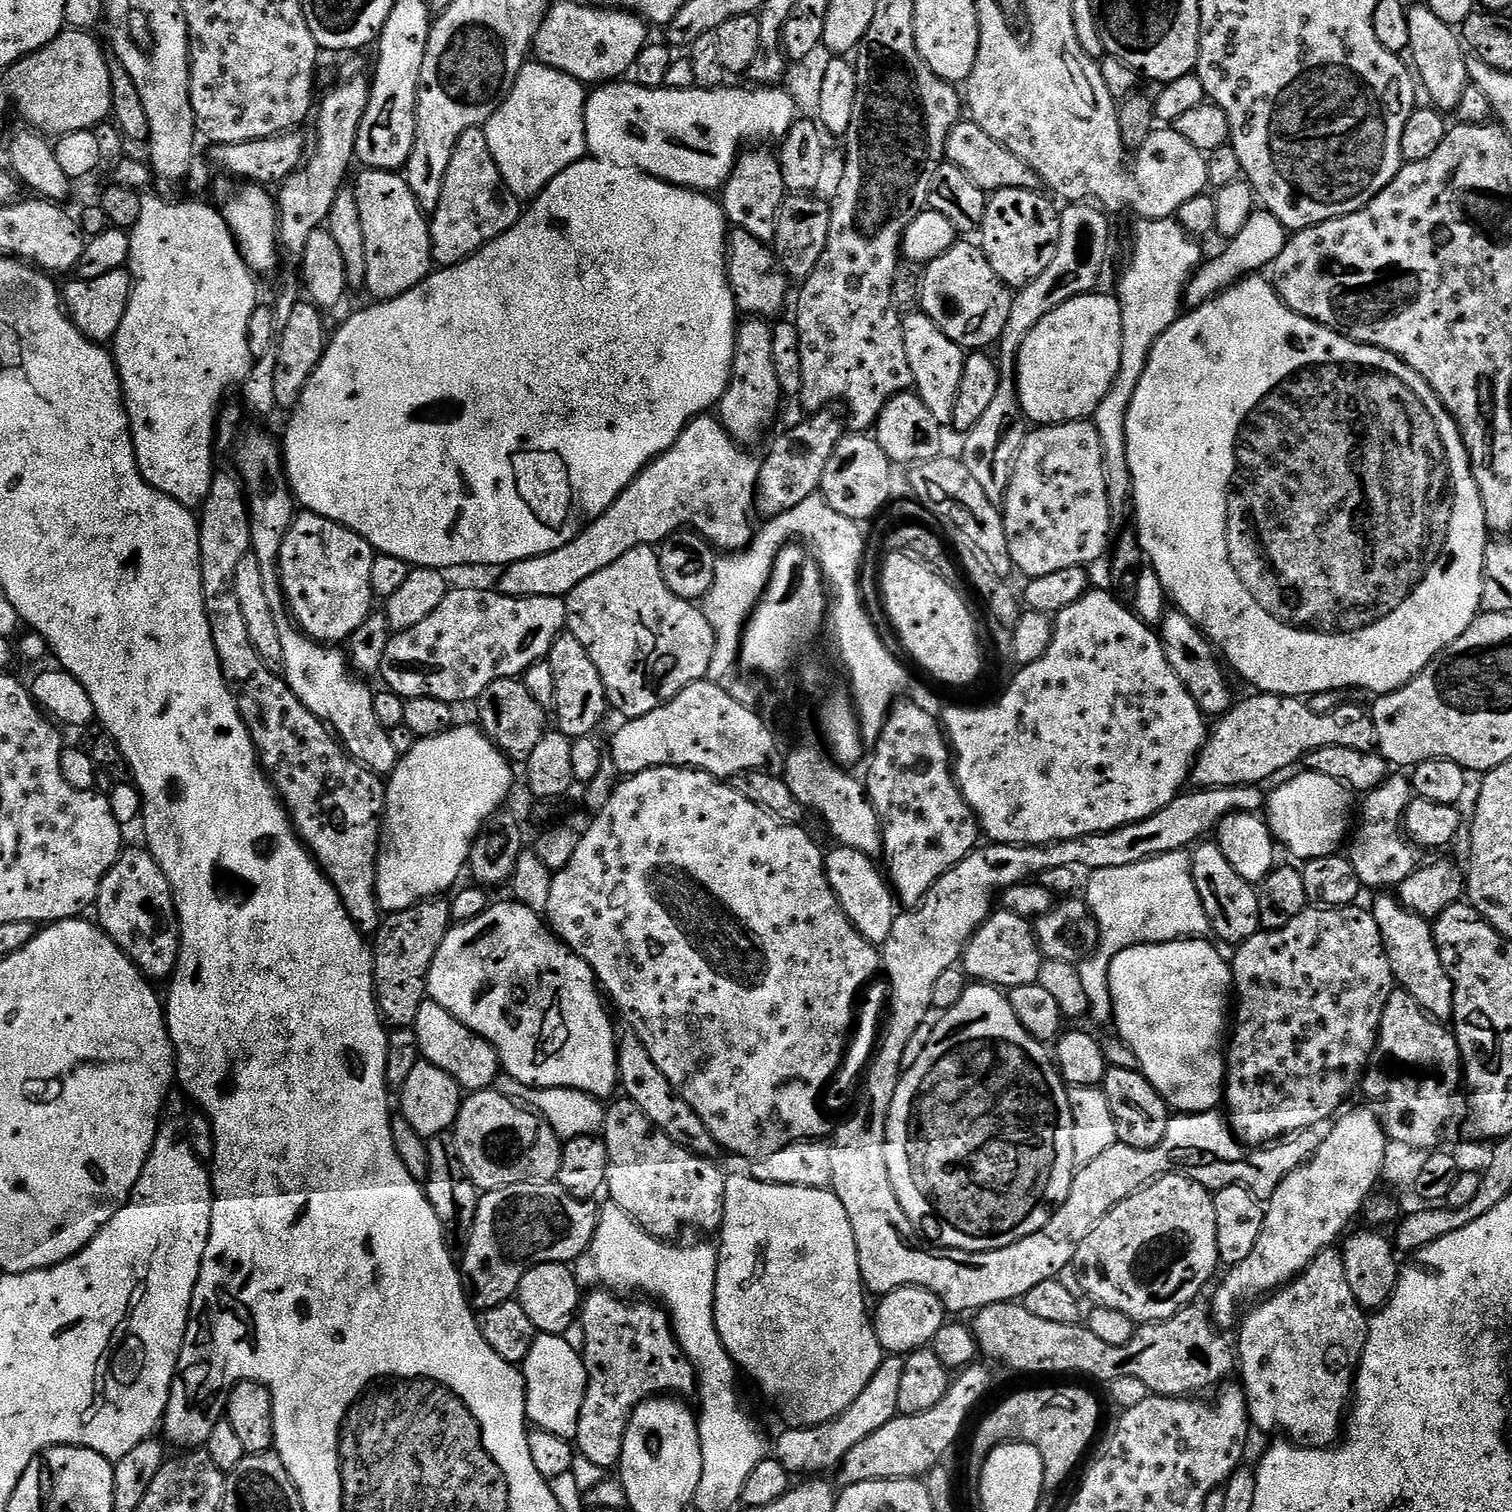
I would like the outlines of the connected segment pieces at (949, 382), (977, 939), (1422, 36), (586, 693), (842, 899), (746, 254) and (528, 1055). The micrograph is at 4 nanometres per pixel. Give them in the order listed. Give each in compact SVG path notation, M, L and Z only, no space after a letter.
M913 310L900 321L902 338L906 342L906 359L910 361L910 374L917 396L926 402L930 414L938 418L941 426L951 425L954 418L954 402L958 398L958 386L962 386L962 370L966 359L965 349L955 344L925 312Z
M996 910L969 938L964 947L962 967L964 975L973 981L1007 990L1037 983L1041 979L1040 960L1042 953L1033 921L1013 912Z
M1427 6L1409 7L1408 21L1410 22L1410 42L1407 55L1412 56L1410 64L1422 85L1423 95L1425 92L1432 99L1429 100L1431 107L1441 113L1455 113L1459 106L1461 92L1470 84L1468 78L1469 53L1462 43L1457 29L1442 22L1442 19L1438 18Z
M561 634L557 638L552 649L548 651L546 663L550 666L551 673L554 674L554 702L552 708L554 713L556 712L555 731L561 732L563 736L568 736L572 741L583 736L592 736L595 733L595 728L603 722L604 715L609 715L610 712L608 695L602 686L602 676L598 674L598 666L594 666L594 662L590 662L590 654L586 654L582 642L578 642L578 638L574 638L570 634Z
M833 846L824 857L824 873L830 882L832 892L838 898L840 909L850 922L872 944L882 946L894 930L898 915L898 901L886 879L885 873L876 869L877 861L856 849Z
M732 228L726 241L726 263L730 290L741 313L748 312L744 314L756 318L773 318L783 310L790 281L780 267L775 251L765 241L754 238L754 234L745 228Z
M517 902L510 904L489 903L484 912L477 917L464 923L457 923L449 928L446 938L442 938L442 946L438 946L438 954L434 954L434 962L430 966L428 975L428 996L438 1002L458 1022L476 1033L477 1036L486 1038L496 1047L496 1053L500 1059L501 1069L507 1075L512 1076L518 1082L522 1082L527 1088L573 1088L579 1092L585 1092L597 1098L605 1098L612 1091L617 1091L620 1082L620 1071L618 1070L618 1030L612 1026L612 1020L604 1009L605 997L598 987L598 981L592 972L592 967L576 952L572 951L542 919L541 913L528 909L526 905Z

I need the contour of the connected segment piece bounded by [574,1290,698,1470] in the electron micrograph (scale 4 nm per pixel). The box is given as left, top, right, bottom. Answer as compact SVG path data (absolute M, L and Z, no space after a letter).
M592 1290L583 1297L582 1311L578 1316L578 1323L584 1327L582 1355L588 1385L582 1404L582 1414L578 1418L578 1434L574 1444L579 1455L585 1456L590 1462L594 1462L595 1466L605 1470L615 1469L619 1465L620 1444L624 1441L628 1420L643 1400L651 1400L653 1396L661 1394L675 1394L680 1398L688 1398L688 1395L691 1392L693 1395L698 1388L696 1371L690 1358L686 1358L682 1346L676 1341L668 1313L663 1307L652 1302L631 1304L628 1300L631 1299L621 1298L608 1290Z

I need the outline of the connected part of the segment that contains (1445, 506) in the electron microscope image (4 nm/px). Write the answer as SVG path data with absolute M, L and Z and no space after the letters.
M1251 274L1251 275L1249 275L1249 276L1245 276L1245 277L1244 277L1244 279L1242 279L1242 280L1238 280L1238 281L1236 281L1236 283L1235 283L1235 284L1233 284L1233 285L1232 285L1232 287L1230 287L1230 288L1226 288L1226 289L1224 289L1224 291L1223 291L1223 292L1221 292L1221 293L1220 293L1220 295L1218 295L1218 296L1213 296L1213 297L1212 297L1212 299L1211 299L1211 300L1208 300L1208 301L1207 301L1207 302L1205 302L1205 303L1204 303L1204 304L1197 304L1197 305L1195 305L1195 307L1193 307L1193 308L1192 308L1192 309L1191 309L1191 310L1188 310L1188 311L1192 311L1192 312L1188 312L1188 311L1185 311L1185 312L1184 312L1184 313L1183 313L1183 314L1182 314L1182 315L1181 315L1181 316L1180 316L1180 317L1179 317L1179 318L1178 318L1178 319L1176 319L1176 320L1175 320L1175 321L1174 321L1174 322L1173 322L1173 323L1172 323L1172 324L1171 324L1171 326L1170 326L1170 327L1169 327L1169 328L1168 328L1168 329L1167 329L1167 330L1165 330L1165 331L1164 331L1164 333L1163 333L1163 334L1162 334L1162 338L1158 338L1158 342L1154 342L1154 346L1153 346L1153 347L1152 347L1152 349L1151 349L1151 350L1150 350L1150 354L1149 354L1149 355L1148 355L1148 361L1147 361L1147 362L1146 362L1146 368L1145 368L1145 369L1144 369L1144 370L1142 370L1142 380L1141 380L1141 381L1140 381L1140 382L1138 382L1138 390L1134 390L1134 398L1133 398L1133 399L1132 399L1132 401L1131 401L1131 402L1130 402L1130 410L1129 410L1129 411L1128 411L1128 413L1127 413L1127 414L1126 414L1126 454L1127 454L1127 455L1128 455L1128 469L1129 469L1129 470L1130 470L1130 474L1131 474L1131 475L1132 475L1132 494L1131 494L1131 497L1130 497L1130 504L1133 504L1133 506L1134 506L1134 507L1136 507L1136 525L1134 525L1134 531L1135 531L1135 533L1136 533L1136 535L1137 535L1137 537L1138 537L1138 539L1139 539L1139 541L1140 541L1140 551L1141 551L1141 553L1143 553L1143 555L1144 555L1144 556L1145 556L1145 557L1146 557L1146 560L1147 560L1147 563L1148 563L1148 564L1149 564L1149 565L1150 565L1150 566L1151 566L1151 568L1153 568L1153 569L1154 569L1154 571L1155 571L1155 572L1156 572L1156 573L1157 573L1157 574L1158 574L1158 578L1159 578L1159 579L1160 579L1160 581L1161 581L1161 582L1162 582L1162 586L1163 586L1163 587L1164 587L1164 591L1165 591L1165 593L1166 593L1166 596L1167 596L1167 599L1168 599L1168 600L1169 600L1169 601L1171 601L1171 603L1172 603L1172 600L1173 600L1173 602L1174 602L1174 603L1176 603L1176 604L1173 604L1173 605L1175 605L1175 607L1176 607L1176 608L1177 608L1177 609L1178 609L1178 611L1180 611L1180 612L1181 612L1181 613L1182 613L1182 614L1186 614L1186 618L1190 618L1190 619L1191 619L1191 620L1193 620L1193 622L1194 622L1194 623L1196 623L1196 625L1198 625L1198 626L1199 626L1199 627L1200 627L1200 628L1201 628L1201 630L1203 630L1203 632L1204 632L1204 635L1205 635L1205 636L1207 636L1207 637L1208 637L1208 639L1209 639L1209 640L1211 640L1211 641L1212 641L1212 643L1213 643L1213 645L1215 645L1215 647L1216 647L1216 648L1217 648L1217 649L1218 649L1218 652L1219 652L1219 655L1220 655L1220 656L1221 656L1221 657L1223 657L1223 659L1224 659L1224 660L1225 660L1225 661L1226 661L1226 664L1227 664L1227 667L1228 667L1228 668L1229 668L1229 669L1231 669L1231 671L1232 671L1232 668L1233 668L1233 670L1234 670L1234 671L1236 671L1236 672L1237 672L1237 674L1238 674L1238 675L1240 675L1240 676L1241 676L1241 678L1242 678L1242 679L1244 679L1244 680L1245 680L1245 682L1246 682L1246 683L1248 683L1248 684L1253 684L1253 686L1254 686L1254 687L1256 687L1256 688L1253 688L1253 689L1256 689L1256 690L1259 690L1259 691L1260 691L1260 692L1272 692L1272 693L1273 693L1273 694L1274 694L1274 695L1276 695L1276 696L1294 696L1294 697L1297 697L1297 698L1312 698L1312 697L1308 697L1308 696L1316 696L1316 695L1318 695L1318 694L1319 694L1319 692L1336 692L1336 691L1338 691L1338 690L1339 690L1339 688L1365 688L1365 690L1366 690L1366 691L1368 691L1368 692L1372 692L1372 693L1371 693L1371 694L1383 694L1383 693L1385 693L1385 692L1397 692L1397 691L1398 691L1398 689L1400 689L1400 688L1401 688L1401 686L1402 686L1402 685L1404 685L1404 684L1409 684L1409 682L1411 682L1411 681L1412 681L1412 680L1413 680L1413 678L1415 678L1415 676L1416 676L1416 675L1417 675L1417 674L1418 674L1418 673L1419 673L1419 672L1421 672L1421 671L1422 671L1422 670L1423 670L1423 668L1424 668L1424 667L1425 667L1425 666L1427 666L1427 665L1428 665L1428 663L1430 663L1430 661L1432 661L1432 659L1434 659L1434 658L1435 658L1435 656L1437 656L1437 654L1439 654L1439 652L1441 652L1441 650L1442 650L1442 649L1444 649L1444 648L1445 648L1445 646L1446 646L1446 645L1447 645L1447 644L1449 644L1449 643L1450 643L1450 642L1454 642L1454 641L1455 641L1455 640L1456 640L1456 639L1458 639L1458 638L1459 638L1459 636L1460 636L1460 635L1462 635L1462 634L1463 634L1463 633L1464 633L1464 632L1465 632L1465 630L1466 630L1466 629L1467 629L1467 628L1468 628L1468 627L1469 627L1469 626L1471 626L1471 625L1472 625L1472 623L1473 623L1473 622L1474 622L1474 621L1475 621L1475 620L1476 620L1476 618L1477 618L1477 616L1479 616L1479 615L1481 615L1481 612L1482 612L1482 609L1481 609L1481 607L1480 607L1480 599L1481 599L1481 598L1482 598L1482 578L1483 578L1483 577L1484 577L1484 551L1485 551L1485 550L1487 550L1487 549L1488 549L1488 545L1489 545L1489 543L1490 543L1490 533L1489 533L1489 530L1488 530L1488 527L1487 527L1487 526L1486 526L1486 514L1485 514L1485 513L1484 513L1484 511L1483 511L1483 510L1482 510L1482 494L1478 494L1478 482L1474 482L1474 474L1473 474L1473 473L1472 473L1472 467L1471 467L1471 466L1470 466L1470 458L1469 458L1469 457L1468 457L1468 451L1467 451L1467 450L1466 450L1466 446L1465 446L1465 445L1464 445L1464 443L1463 443L1463 442L1462 442L1462 434L1461 434L1461 433L1460 433L1460 431L1459 431L1459 430L1458 430L1458 426L1457 426L1457 425L1456 425L1456 419L1455 419L1455 418L1453 418L1453 416L1452 416L1452 415L1450 415L1450 414L1449 414L1449 412L1447 412L1447 410L1446 410L1446 409L1445 409L1445 408L1444 408L1444 407L1443 407L1443 406L1442 406L1442 402L1441 402L1441 401L1440 401L1440 399L1439 399L1439 398L1438 398L1438 394L1434 394L1434 390L1433 390L1433 389L1432 389L1432 388L1431 388L1431 386L1430 386L1430 385L1428 385L1428 383L1427 383L1427 382L1426 382L1426 378L1422 378L1422 377L1421 377L1421 376L1420 376L1420 375L1418 375L1418 374L1417 374L1417 373L1416 373L1416 372L1415 372L1415 371L1414 371L1414 369L1412 369L1412 368L1411 368L1411 367L1410 367L1410 366L1406 366L1406 362L1402 362L1402 361L1401 361L1401 360L1400 360L1400 359L1399 359L1399 358L1398 358L1398 357L1397 357L1397 356L1395 356L1395 355L1394 355L1394 354L1390 354L1390 353L1389 353L1389 352L1387 352L1387 351L1386 351L1386 350L1382 350L1382 349L1381 349L1381 348L1375 348L1375 347L1374 347L1374 346L1370 346L1370 345L1369 345L1369 344L1360 344L1360 343L1359 343L1359 342L1358 342L1358 341L1357 341L1357 340L1351 340L1351 338L1349 338L1349 337L1348 337L1348 336L1342 336L1342 335L1339 335L1339 334L1334 334L1334 332L1333 332L1333 329L1331 329L1331 328L1326 328L1326 327L1323 327L1323 326L1318 326L1318 325L1317 325L1317 324L1316 324L1316 323L1314 323L1314 321L1312 321L1312 320L1308 320L1308 319L1306 319L1306 318L1305 318L1305 316L1300 316L1300 315L1299 315L1299 314L1298 314L1298 313L1297 313L1297 312L1291 312L1291 310L1289 310L1289 308L1288 308L1288 307L1286 307L1286 306L1285 306L1285 305L1284 305L1284 303L1283 303L1283 302L1282 302L1282 301L1281 301L1281 300L1280 300L1280 296L1279 296L1279 294L1277 294L1277 293L1276 293L1276 291L1274 291L1274 289L1273 289L1273 288L1272 288L1272 286L1271 286L1271 283L1269 283L1269 281L1268 281L1268 280L1267 280L1267 279L1265 279L1265 277L1264 277L1264 280L1263 280L1263 278L1262 278L1262 277L1263 277L1263 275L1260 275L1260 274Z

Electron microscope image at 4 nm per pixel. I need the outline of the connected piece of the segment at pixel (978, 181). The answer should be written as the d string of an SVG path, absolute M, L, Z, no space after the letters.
M968 118L961 119L950 130L944 143L944 154L947 163L958 166L958 170L962 170L962 174L966 174L966 178L970 178L970 182L974 182L974 186L981 188L985 194L1007 188L1036 190L1042 184L1040 175L1026 162L1022 162L1022 158L1018 158L1018 154L1006 150L1006 146L1002 146L997 140L990 138L990 134L986 134L986 130L982 130L982 126L978 126Z

